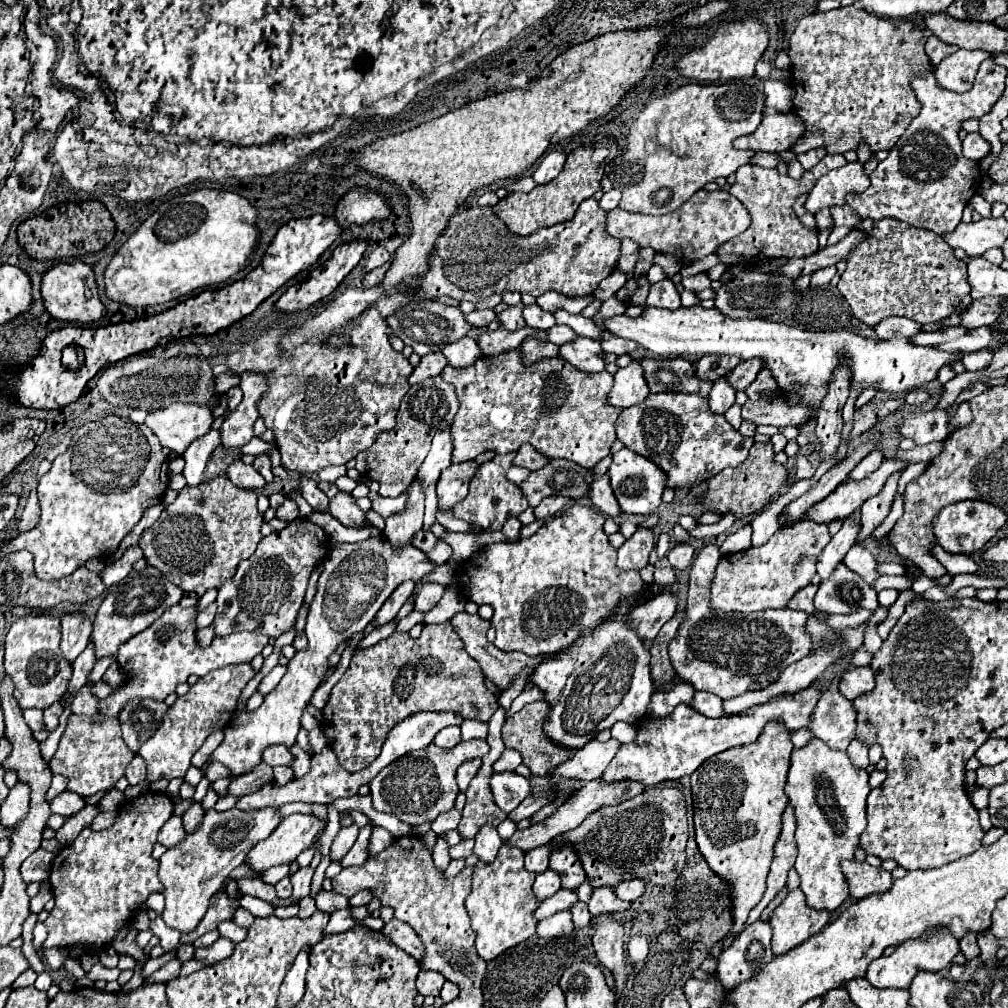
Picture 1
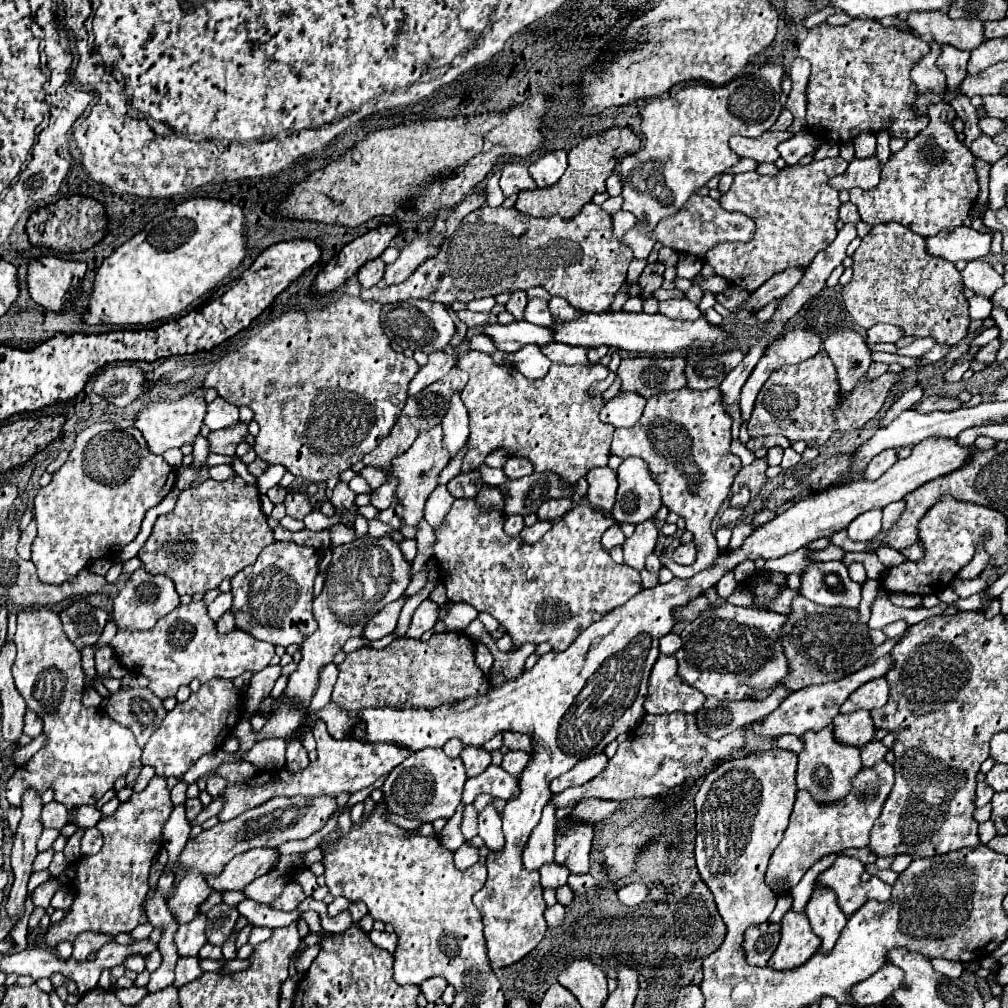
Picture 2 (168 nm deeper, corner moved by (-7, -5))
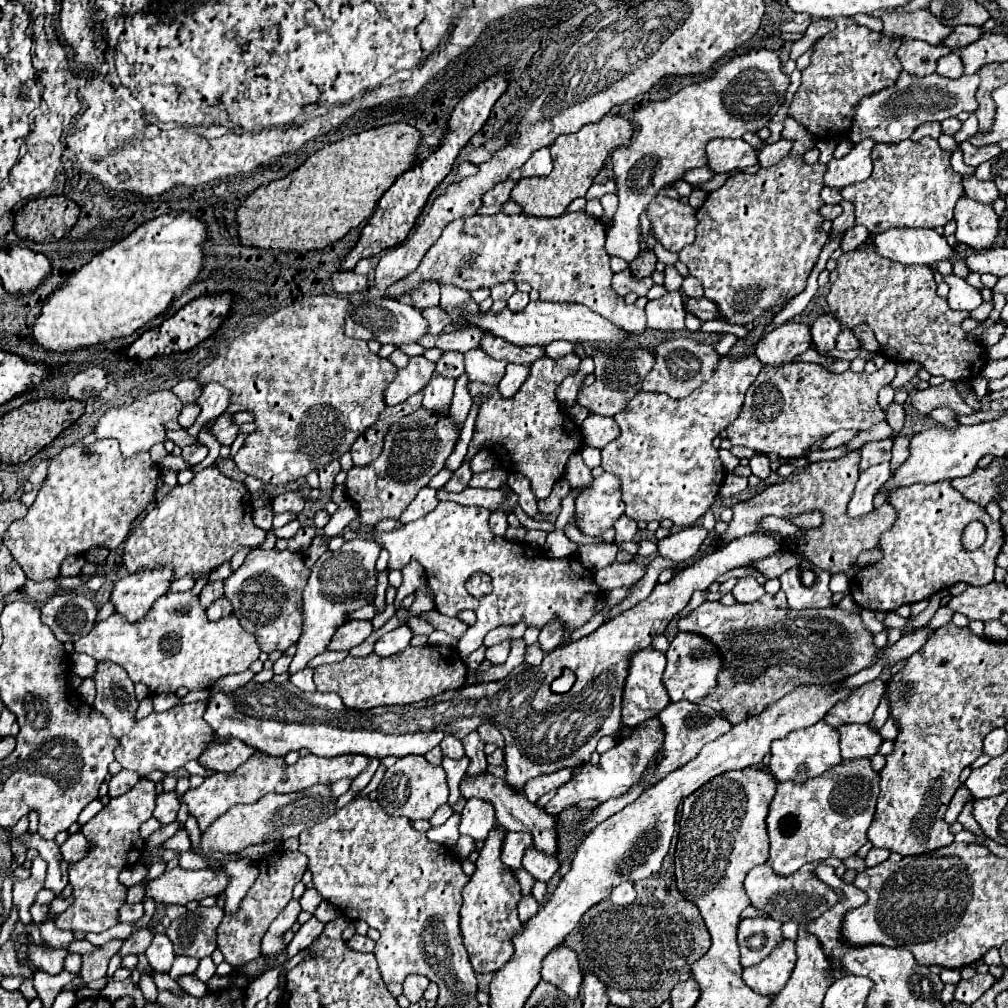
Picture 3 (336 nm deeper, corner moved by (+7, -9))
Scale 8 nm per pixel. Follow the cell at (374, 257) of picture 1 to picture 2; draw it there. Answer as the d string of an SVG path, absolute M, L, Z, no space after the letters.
M372 259L366 265L362 265L358 271L358 279L360 279L362 287L368 289L368 287L374 287L376 283L380 283L382 275L384 275L384 267L386 267L386 263L382 259Z

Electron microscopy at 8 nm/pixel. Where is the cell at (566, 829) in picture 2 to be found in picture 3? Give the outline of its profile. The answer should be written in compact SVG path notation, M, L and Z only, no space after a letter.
M488 771L480 773L480 777L464 775L462 781L460 781L460 793L462 793L464 799L478 797L478 799L490 801L496 809L496 819L498 819L500 825L504 825L508 831L530 833L534 837L536 849L540 849L544 853L550 853L550 855L556 855L556 819L554 819L554 815L548 815L540 807L530 803L520 791L512 789L504 779L498 779Z

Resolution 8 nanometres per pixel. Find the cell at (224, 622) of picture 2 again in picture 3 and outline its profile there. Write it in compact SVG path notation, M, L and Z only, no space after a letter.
M222 595L220 599L216 599L216 601L206 609L206 613L208 613L208 619L210 619L210 621L218 621L218 619L222 619L222 617L226 617L226 615L232 613L232 605L230 605L230 601Z

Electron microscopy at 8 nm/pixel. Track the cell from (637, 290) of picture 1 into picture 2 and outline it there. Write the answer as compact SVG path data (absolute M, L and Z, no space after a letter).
M654 263L654 265L646 265L646 269L642 271L640 279L638 279L638 285L640 285L640 299L642 301L648 301L654 297L654 291L662 285L662 273L664 273L664 265L662 263Z

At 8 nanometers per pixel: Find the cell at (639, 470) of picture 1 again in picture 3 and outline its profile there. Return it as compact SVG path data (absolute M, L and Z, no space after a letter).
M602 473L576 497L574 521L584 535L602 535L622 513L624 503L620 481L612 473Z

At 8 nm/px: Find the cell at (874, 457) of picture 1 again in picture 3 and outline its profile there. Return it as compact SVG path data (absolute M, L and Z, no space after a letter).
M882 439L882 441L872 441L860 447L860 471L878 465L882 461L890 461L890 449L892 449L892 439Z

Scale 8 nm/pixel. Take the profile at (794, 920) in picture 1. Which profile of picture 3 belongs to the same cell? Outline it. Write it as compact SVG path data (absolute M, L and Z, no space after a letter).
M786 939L774 953L770 953L758 965L744 967L742 979L760 995L776 995L784 989L796 963L794 941Z

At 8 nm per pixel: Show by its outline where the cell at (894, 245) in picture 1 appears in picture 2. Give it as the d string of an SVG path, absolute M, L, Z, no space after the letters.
M882 223L862 237L852 259L854 275L842 289L842 297L856 325L870 329L876 323L892 323L902 327L906 335L930 335L946 345L956 345L966 337L970 319L962 275L954 263L926 253L926 237L898 223Z

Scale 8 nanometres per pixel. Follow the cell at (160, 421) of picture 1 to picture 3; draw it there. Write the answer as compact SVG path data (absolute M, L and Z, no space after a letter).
M156 391L146 397L136 399L132 405L122 405L122 407L112 407L106 411L100 421L94 427L96 439L106 439L112 437L120 443L120 453L124 457L132 457L138 451L148 451L152 445L164 441L164 423L170 419L178 419L184 403L172 393L172 391Z

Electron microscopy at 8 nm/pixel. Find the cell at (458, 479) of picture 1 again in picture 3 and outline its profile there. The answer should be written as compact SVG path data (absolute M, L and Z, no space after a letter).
M464 461L462 465L460 465L460 469L458 471L454 471L454 475L450 477L450 481L442 487L444 491L462 491L462 489L466 489L468 487L468 481L470 481L470 477L472 477L472 471L470 471L470 463L468 461Z

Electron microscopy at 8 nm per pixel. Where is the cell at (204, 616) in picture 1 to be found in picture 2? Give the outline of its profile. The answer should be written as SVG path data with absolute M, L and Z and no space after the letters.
M220 593L214 599L214 603L208 605L208 615L212 617L212 621L218 621L218 617L224 615L230 607L232 607L232 593Z

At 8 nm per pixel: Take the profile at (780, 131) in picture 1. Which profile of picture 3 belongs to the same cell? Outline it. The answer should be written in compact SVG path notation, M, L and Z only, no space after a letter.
M716 139L706 145L708 169L714 173L728 173L732 169L746 169L758 163L756 151L744 139Z

